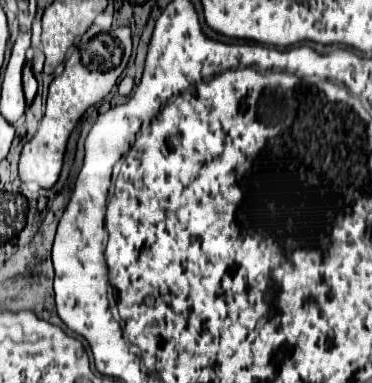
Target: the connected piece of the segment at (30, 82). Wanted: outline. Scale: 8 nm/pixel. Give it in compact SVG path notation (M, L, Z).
M26 62L26 64L24 64L24 76L22 76L22 80L24 80L26 102L30 104L30 102L32 102L32 98L34 98L34 94L36 94L36 86L38 86L36 76L34 76L34 72L32 72L32 62Z

